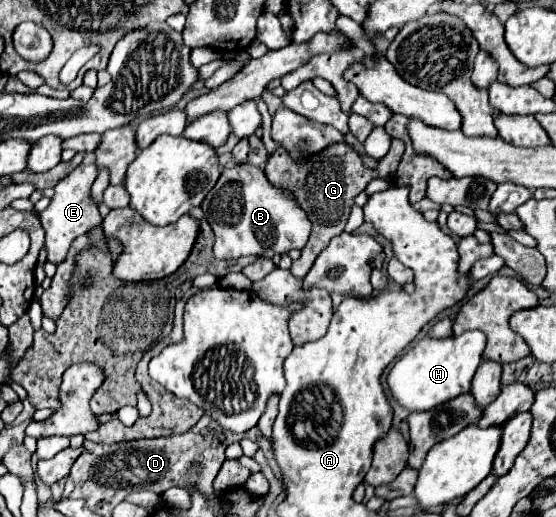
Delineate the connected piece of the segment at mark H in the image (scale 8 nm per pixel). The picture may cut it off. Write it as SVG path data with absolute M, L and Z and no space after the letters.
M468 330L450 338L422 338L402 354L388 374L392 398L408 410L428 410L470 390L470 380L482 360L486 336L480 330Z

